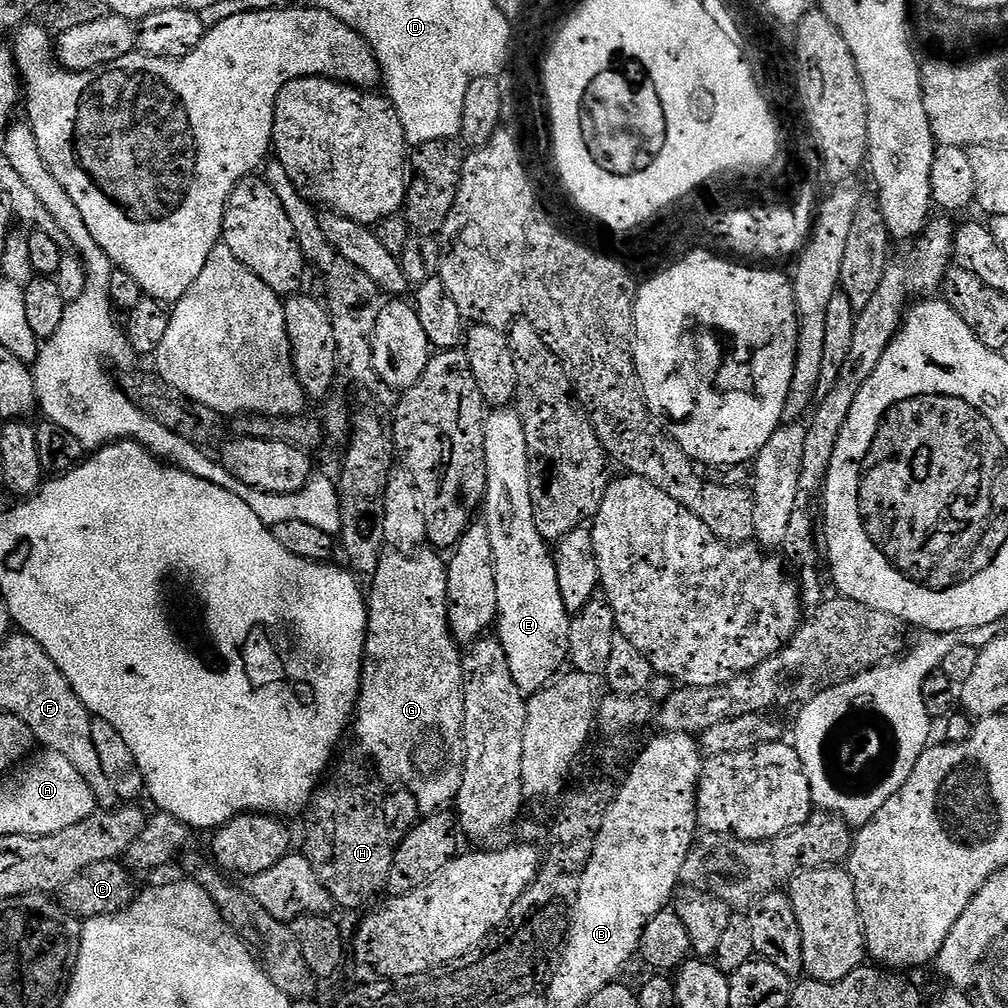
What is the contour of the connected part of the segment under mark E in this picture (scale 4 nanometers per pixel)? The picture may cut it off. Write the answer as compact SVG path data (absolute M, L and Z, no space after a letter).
M515 407L497 408L487 413L484 422L484 469L486 494L482 522L490 534L498 590L495 627L500 628L498 639L502 650L506 650L506 662L510 666L514 686L518 686L520 692L531 694L552 683L565 667L563 664L568 660L570 642L570 613L563 605L558 590L553 553L542 534L538 534L534 522L526 432L522 430L522 418Z

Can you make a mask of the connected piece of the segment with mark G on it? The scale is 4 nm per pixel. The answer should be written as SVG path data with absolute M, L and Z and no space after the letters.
M424 550L419 553L420 560L412 554L384 554L380 557L380 564L376 567L372 580L372 592L367 593L368 605L368 636L364 639L362 660L364 669L360 672L360 690L356 711L352 722L352 732L363 752L370 756L374 762L379 778L390 788L401 788L409 791L417 800L420 814L424 816L435 815L442 809L449 807L456 799L458 790L462 786L462 774L464 773L464 666L462 652L458 647L452 631L448 625L448 569L445 557L432 550Z

